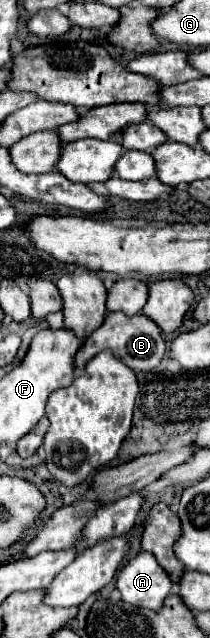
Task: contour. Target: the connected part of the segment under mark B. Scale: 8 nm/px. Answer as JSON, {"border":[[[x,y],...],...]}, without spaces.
{"border":[[[107,313],[103,325],[99,329],[95,329],[85,339],[83,349],[77,351],[75,365],[79,369],[83,369],[85,363],[91,361],[91,357],[99,355],[103,349],[111,349],[115,353],[115,357],[119,357],[133,371],[143,371],[145,373],[145,371],[153,371],[161,363],[161,359],[163,359],[163,355],[167,351],[167,345],[165,345],[165,337],[163,337],[161,329],[155,323],[151,323],[147,319],[147,315],[139,313],[139,315],[129,317],[125,313]]]}

